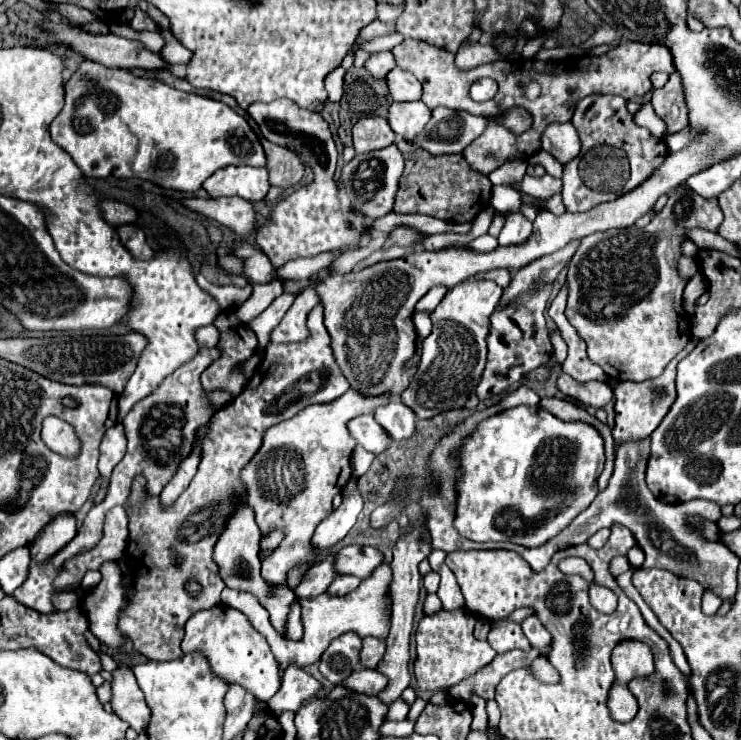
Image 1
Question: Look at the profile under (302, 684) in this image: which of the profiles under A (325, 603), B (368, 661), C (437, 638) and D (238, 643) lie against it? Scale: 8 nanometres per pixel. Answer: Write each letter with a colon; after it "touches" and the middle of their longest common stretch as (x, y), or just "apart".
A: touches (295, 664)
B: apart
C: apart
D: touches (274, 694)

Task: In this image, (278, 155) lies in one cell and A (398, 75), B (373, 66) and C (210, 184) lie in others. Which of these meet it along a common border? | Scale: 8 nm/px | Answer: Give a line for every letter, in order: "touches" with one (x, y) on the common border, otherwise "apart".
A: apart
B: apart
C: touches (267, 177)

